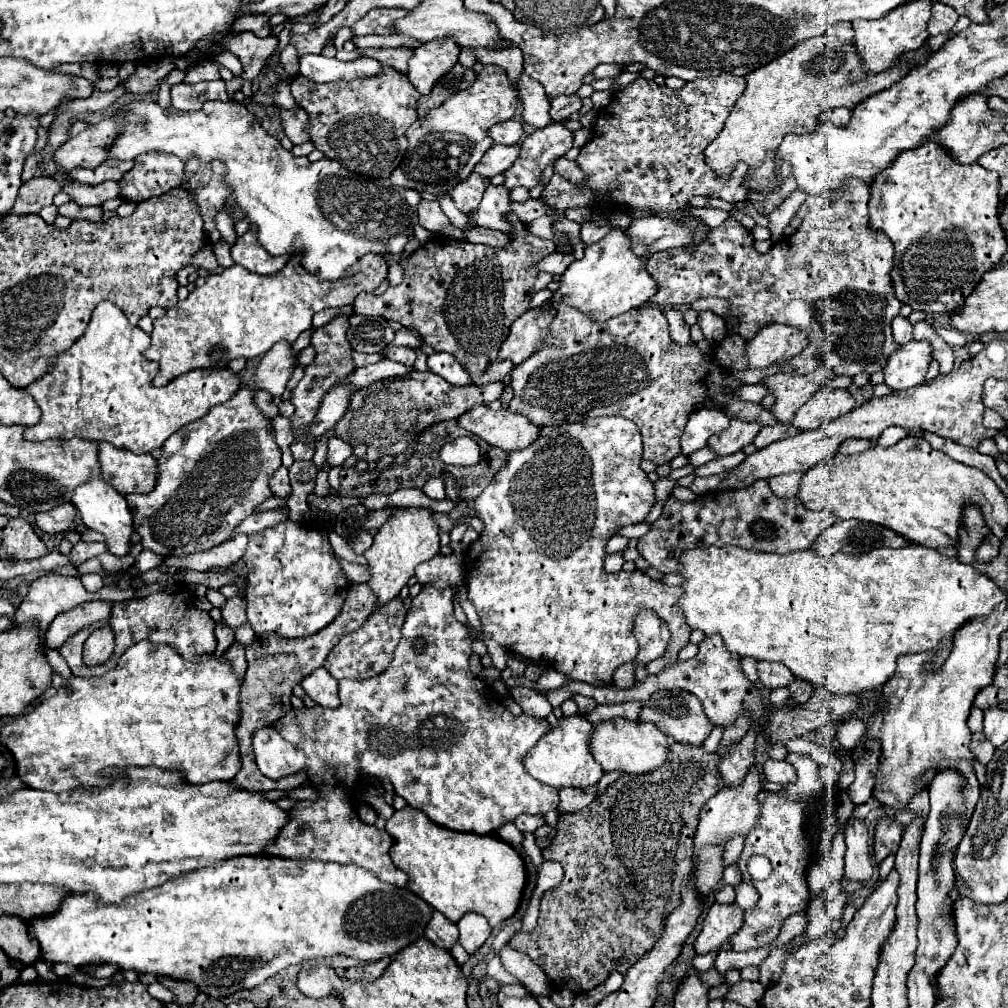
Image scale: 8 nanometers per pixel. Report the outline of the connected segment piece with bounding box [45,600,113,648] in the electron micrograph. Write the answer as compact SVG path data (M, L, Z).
M95 600L95 602L85 602L61 616L57 616L49 630L45 632L45 644L49 648L61 648L63 642L67 638L71 638L73 634L77 634L81 628L103 620L107 622L113 610L113 602L103 602L103 600Z

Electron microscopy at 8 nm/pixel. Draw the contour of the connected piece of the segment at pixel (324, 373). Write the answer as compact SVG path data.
M339 314L329 324L317 328L313 338L311 338L311 344L315 346L317 356L305 368L305 376L301 378L297 388L293 390L293 398L291 398L291 404L295 404L295 414L291 416L293 434L295 434L295 440L299 440L299 442L305 442L305 444L317 442L317 438L303 434L303 428L309 426L309 422L313 422L313 416L317 414L317 408L319 408L319 402L321 402L321 396L325 396L325 392L329 392L329 388L333 388L333 384L339 384L345 376L349 376L353 372L353 360L351 360L353 350L349 348L349 342L345 338L347 328L349 328L349 316Z

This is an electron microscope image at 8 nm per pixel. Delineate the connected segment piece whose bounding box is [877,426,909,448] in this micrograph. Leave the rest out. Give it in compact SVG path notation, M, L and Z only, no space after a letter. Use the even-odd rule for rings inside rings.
M893 426L893 428L887 428L887 430L881 434L881 438L877 440L877 446L889 448L889 446L897 444L901 438L905 438L907 434L909 434L909 432L907 432L905 428L897 428L897 426Z

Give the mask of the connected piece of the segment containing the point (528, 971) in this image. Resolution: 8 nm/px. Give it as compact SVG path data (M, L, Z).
M503 946L499 956L501 956L501 962L503 962L503 968L509 974L517 976L533 996L549 996L551 994L549 978L527 954L517 952L509 946Z

